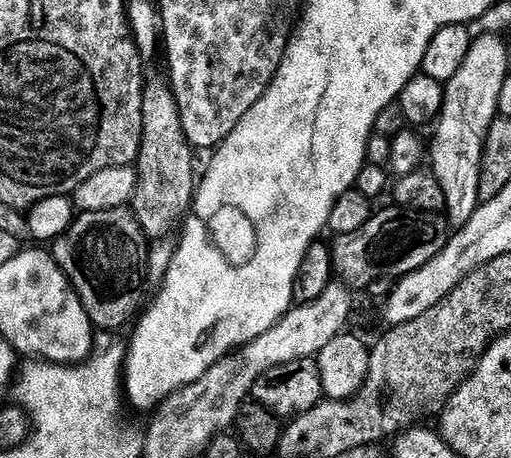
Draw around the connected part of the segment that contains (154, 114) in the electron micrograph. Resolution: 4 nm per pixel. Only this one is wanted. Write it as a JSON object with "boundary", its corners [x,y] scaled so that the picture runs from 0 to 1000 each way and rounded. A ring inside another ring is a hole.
{"boundary":[[[319,168],[286,177],[278,218],[280,301],[264,352],[270,397],[256,459],[297,526],[319,522],[372,461],[386,413],[386,371],[378,358],[380,325],[354,277],[352,240],[333,181]]]}

